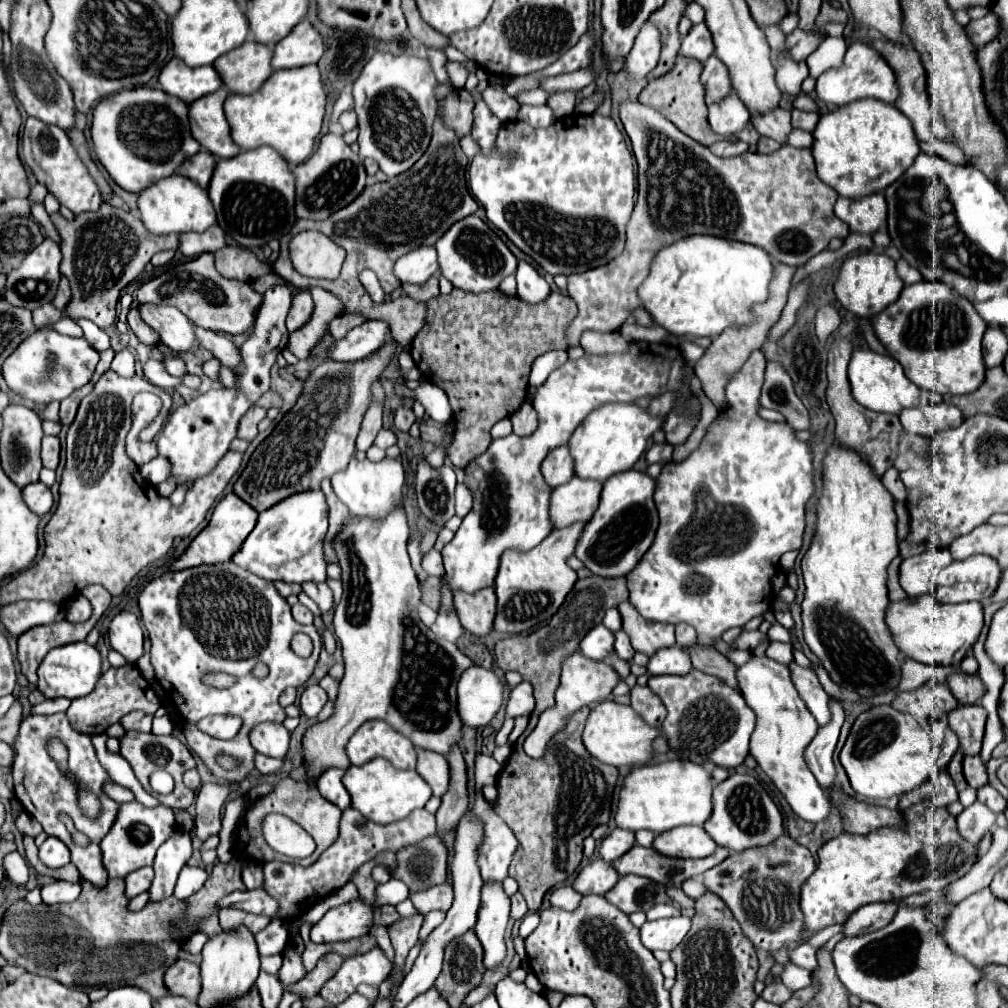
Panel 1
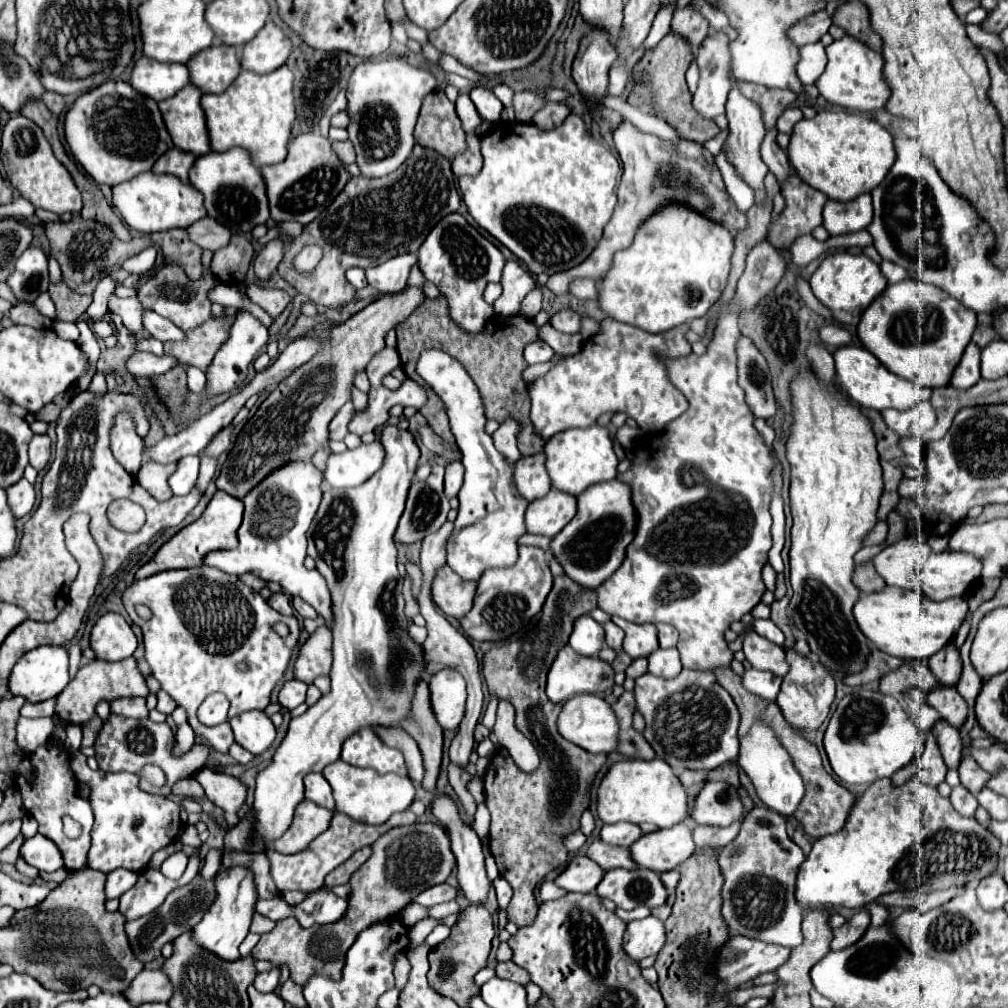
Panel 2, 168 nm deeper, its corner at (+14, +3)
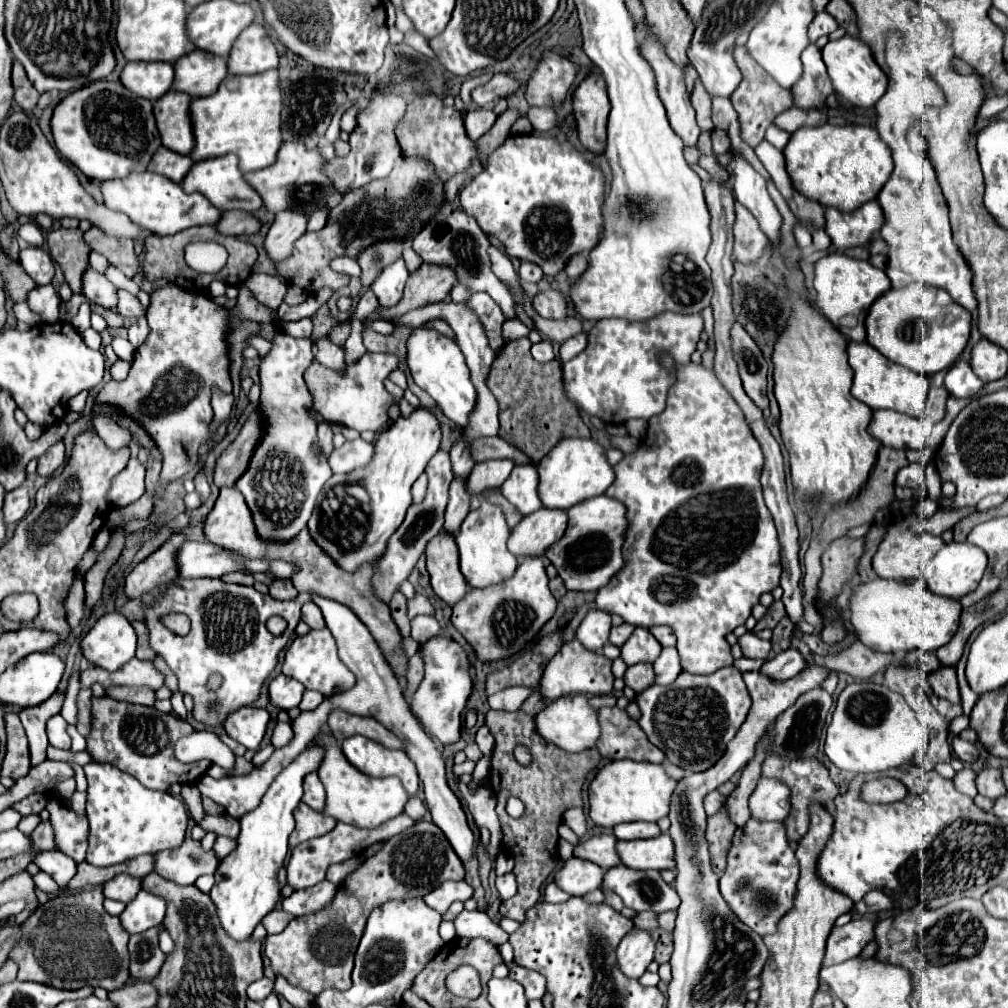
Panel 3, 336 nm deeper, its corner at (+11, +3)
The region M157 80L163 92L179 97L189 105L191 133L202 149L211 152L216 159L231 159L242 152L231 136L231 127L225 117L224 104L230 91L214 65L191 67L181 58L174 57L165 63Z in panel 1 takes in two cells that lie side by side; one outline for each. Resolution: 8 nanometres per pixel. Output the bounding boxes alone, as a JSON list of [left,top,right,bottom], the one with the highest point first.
[[157,57,225,104],[188,86,242,159]]

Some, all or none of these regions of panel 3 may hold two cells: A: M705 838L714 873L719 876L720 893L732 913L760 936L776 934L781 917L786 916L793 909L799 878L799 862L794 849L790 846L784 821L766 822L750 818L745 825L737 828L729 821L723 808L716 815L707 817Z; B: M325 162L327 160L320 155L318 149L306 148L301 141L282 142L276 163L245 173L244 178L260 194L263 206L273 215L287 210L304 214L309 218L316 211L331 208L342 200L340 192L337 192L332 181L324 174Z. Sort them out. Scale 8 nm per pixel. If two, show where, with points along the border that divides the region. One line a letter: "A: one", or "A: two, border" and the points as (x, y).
A: two, border (737, 828), (732, 833), (731, 845), (727, 851), (726, 863), (721, 876)
B: one

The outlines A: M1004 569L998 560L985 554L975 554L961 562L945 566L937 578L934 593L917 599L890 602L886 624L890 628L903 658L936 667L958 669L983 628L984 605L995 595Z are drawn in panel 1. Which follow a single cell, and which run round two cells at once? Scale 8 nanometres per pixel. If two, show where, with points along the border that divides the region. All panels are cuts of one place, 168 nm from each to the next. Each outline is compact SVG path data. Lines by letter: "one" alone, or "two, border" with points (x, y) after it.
A: two, border (934, 593), (933, 595), (936, 599), (943, 603), (959, 603), (969, 600), (982, 603)

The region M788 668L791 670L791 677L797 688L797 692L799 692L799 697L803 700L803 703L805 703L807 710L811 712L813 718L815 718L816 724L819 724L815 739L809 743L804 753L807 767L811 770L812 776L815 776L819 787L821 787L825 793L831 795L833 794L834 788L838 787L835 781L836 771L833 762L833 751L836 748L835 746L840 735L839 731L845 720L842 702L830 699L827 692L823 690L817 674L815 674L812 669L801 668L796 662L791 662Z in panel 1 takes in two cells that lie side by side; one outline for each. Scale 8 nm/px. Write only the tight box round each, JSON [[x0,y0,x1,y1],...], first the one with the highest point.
[[788,662,832,727],[804,699,845,795]]

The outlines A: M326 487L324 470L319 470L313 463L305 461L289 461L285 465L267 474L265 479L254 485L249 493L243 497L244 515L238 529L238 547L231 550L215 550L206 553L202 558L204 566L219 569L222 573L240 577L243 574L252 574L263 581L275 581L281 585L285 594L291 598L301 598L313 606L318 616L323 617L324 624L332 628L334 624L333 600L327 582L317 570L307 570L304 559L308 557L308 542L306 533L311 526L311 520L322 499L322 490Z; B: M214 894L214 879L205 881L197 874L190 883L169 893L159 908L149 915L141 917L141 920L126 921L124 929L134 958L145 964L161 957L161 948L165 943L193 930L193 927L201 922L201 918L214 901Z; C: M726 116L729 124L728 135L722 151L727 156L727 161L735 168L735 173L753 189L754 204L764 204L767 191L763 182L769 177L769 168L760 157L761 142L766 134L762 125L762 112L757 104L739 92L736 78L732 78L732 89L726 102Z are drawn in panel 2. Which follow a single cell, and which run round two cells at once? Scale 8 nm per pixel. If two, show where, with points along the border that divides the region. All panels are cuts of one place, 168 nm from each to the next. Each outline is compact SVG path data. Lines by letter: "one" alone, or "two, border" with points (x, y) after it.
A: one
B: one
C: one

